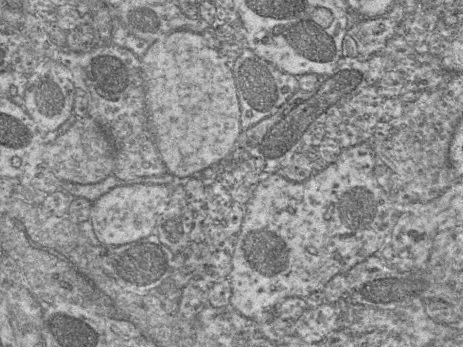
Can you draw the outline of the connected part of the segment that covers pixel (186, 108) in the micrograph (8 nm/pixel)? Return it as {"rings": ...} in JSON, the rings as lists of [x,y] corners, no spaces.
{"rings":[[[175,30],[150,44],[150,47],[140,60],[145,82],[146,111],[149,126],[159,155],[166,165],[167,172],[171,173],[176,178],[186,178],[201,172],[228,157],[232,153],[236,141],[242,132],[240,125],[241,108],[237,94],[237,85],[231,65],[219,53],[218,49],[211,47],[201,33],[195,33],[189,30]]]}

